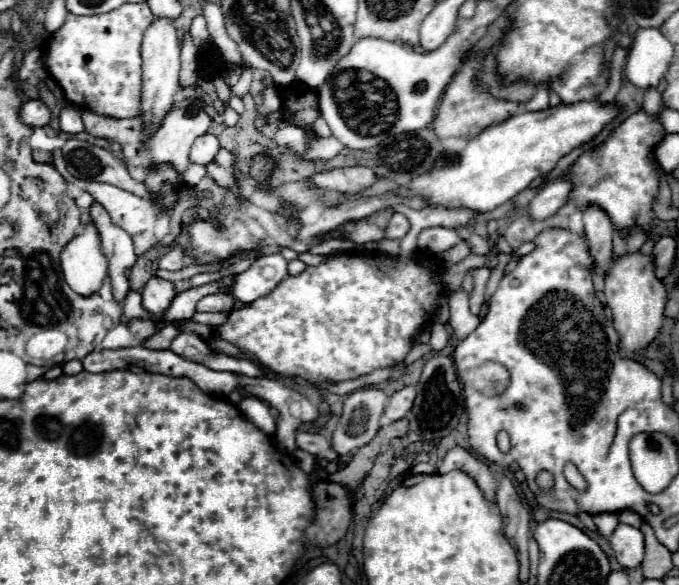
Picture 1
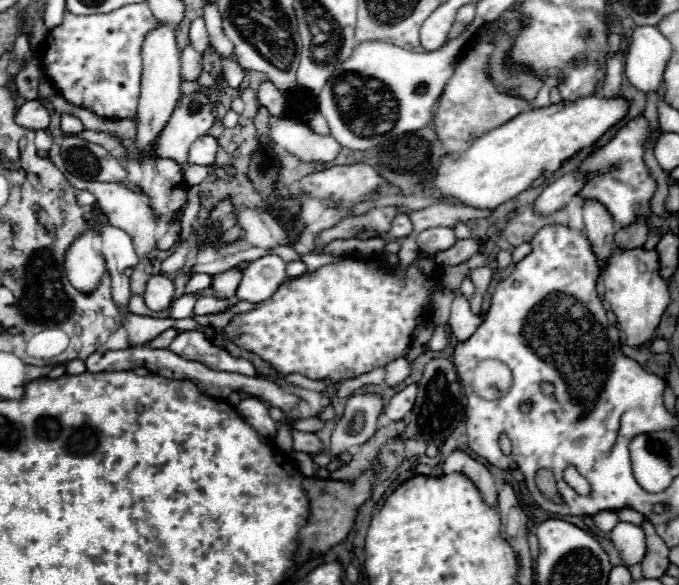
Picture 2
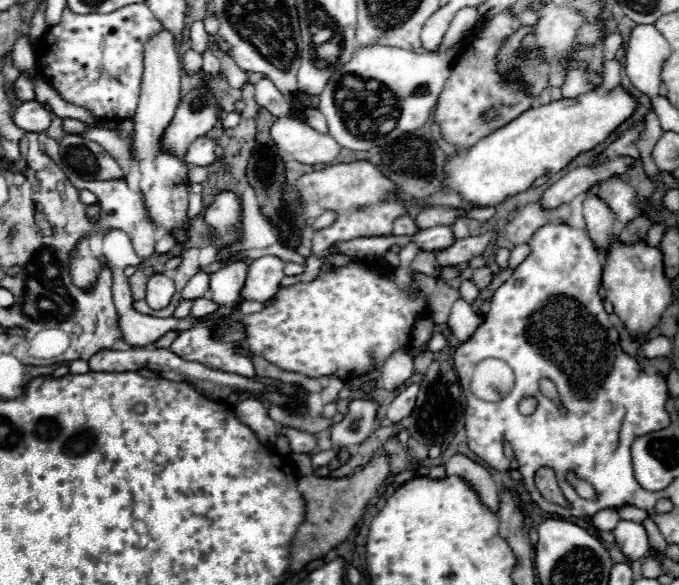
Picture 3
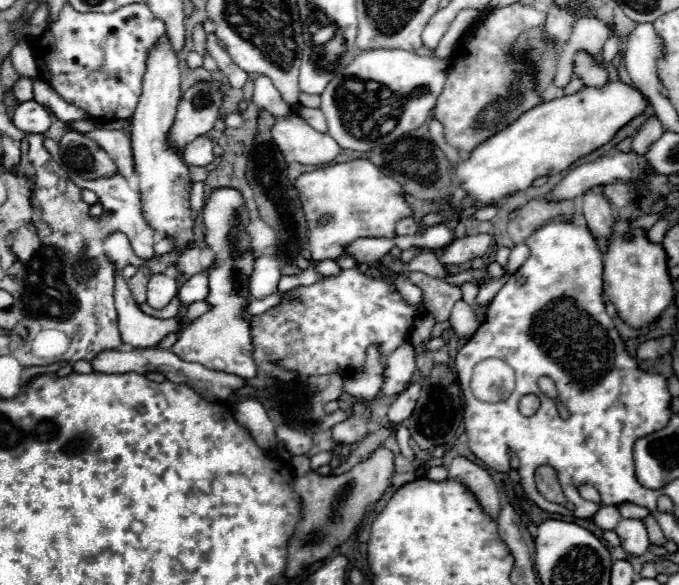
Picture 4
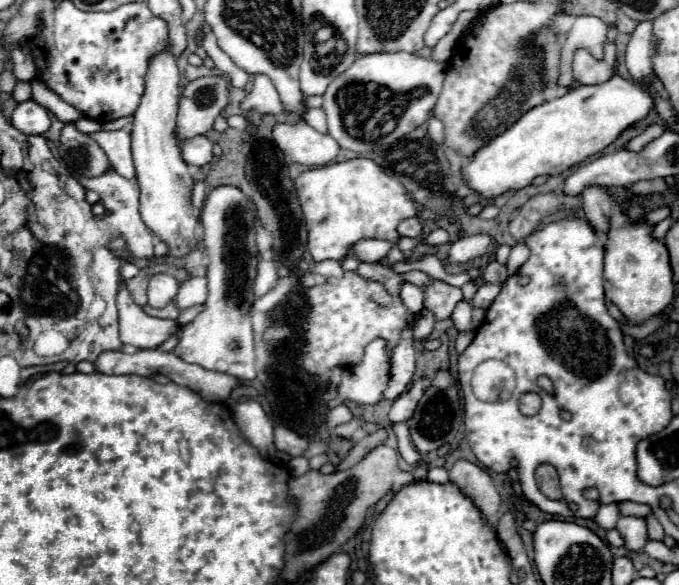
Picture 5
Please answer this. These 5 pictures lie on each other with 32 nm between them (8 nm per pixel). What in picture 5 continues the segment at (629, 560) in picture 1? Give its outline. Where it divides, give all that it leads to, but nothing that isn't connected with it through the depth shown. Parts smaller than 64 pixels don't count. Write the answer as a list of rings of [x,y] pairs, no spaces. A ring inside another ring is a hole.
[[[620,516],[616,530],[624,536],[628,550],[642,550],[642,546],[648,540],[646,534],[646,518],[632,518],[632,516]]]

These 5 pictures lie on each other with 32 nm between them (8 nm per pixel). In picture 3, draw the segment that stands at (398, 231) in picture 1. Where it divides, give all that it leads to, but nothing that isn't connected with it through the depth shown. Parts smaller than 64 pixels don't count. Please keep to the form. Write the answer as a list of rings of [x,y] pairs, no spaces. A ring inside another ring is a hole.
[[[402,216],[402,218],[398,218],[398,220],[394,222],[394,234],[396,234],[396,236],[402,236],[402,234],[412,236],[412,234],[416,234],[416,232],[418,232],[418,228],[416,228],[416,224],[414,224],[414,220],[412,220],[410,216]]]

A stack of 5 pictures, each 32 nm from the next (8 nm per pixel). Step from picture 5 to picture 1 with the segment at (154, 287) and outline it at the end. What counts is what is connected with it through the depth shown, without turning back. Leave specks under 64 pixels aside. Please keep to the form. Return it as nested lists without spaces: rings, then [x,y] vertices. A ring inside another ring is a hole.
[[[152,276],[146,284],[146,288],[142,290],[142,304],[148,312],[160,314],[170,306],[174,296],[176,296],[176,290],[174,290],[172,282],[158,278],[158,276]]]

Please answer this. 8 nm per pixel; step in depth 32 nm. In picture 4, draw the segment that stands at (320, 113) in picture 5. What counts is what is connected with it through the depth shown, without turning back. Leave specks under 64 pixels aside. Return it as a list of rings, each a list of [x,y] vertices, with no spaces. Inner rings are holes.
[[[300,108],[300,116],[318,132],[326,132],[326,118],[318,108]]]

